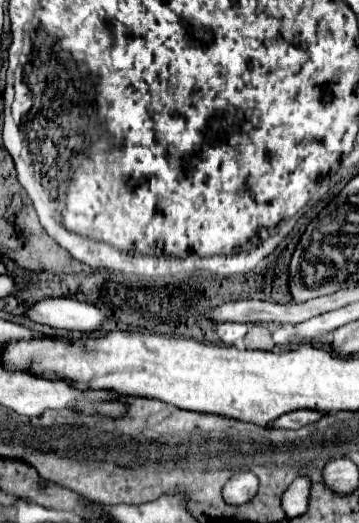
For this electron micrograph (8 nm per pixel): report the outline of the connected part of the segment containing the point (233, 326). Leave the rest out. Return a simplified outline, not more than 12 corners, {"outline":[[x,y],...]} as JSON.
{"outline":[[221,323],[215,333],[223,345],[237,345],[247,333],[243,323]]}

